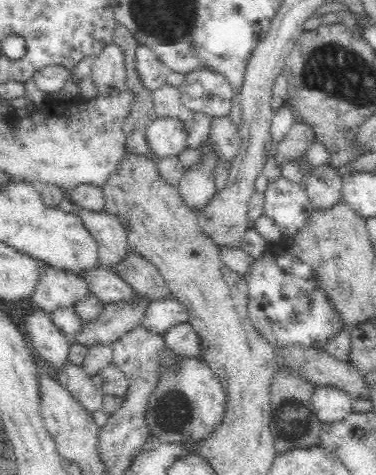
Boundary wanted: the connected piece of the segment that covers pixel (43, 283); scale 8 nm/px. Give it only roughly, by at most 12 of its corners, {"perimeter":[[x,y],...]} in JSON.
{"perimeter":[[47,264],[30,301],[50,313],[90,293],[81,276]]}

